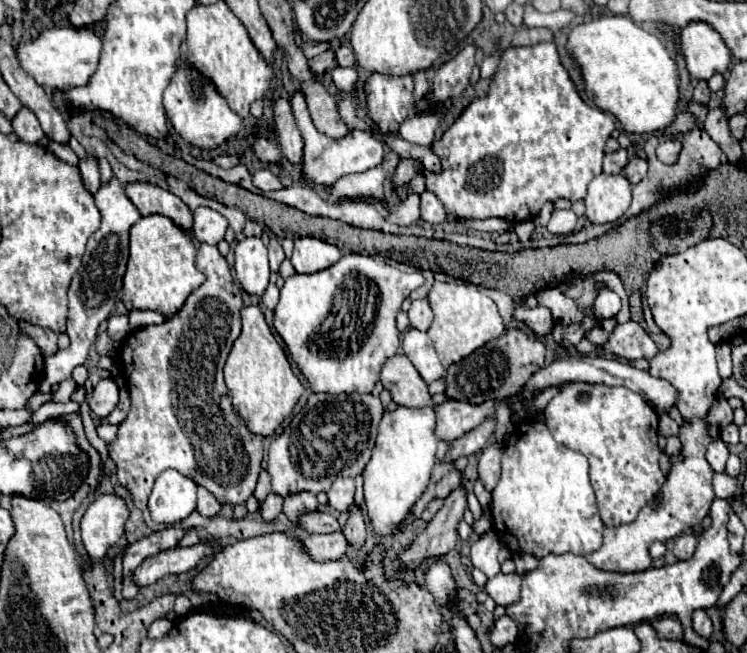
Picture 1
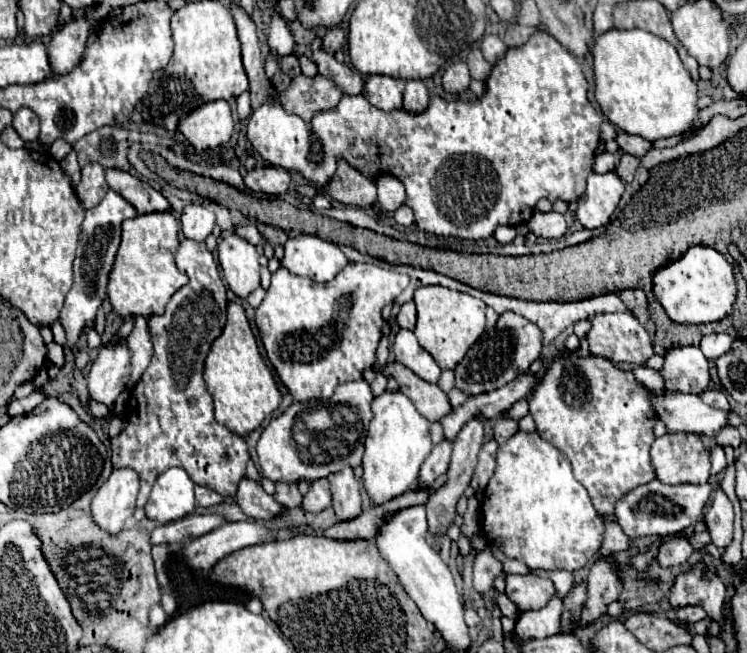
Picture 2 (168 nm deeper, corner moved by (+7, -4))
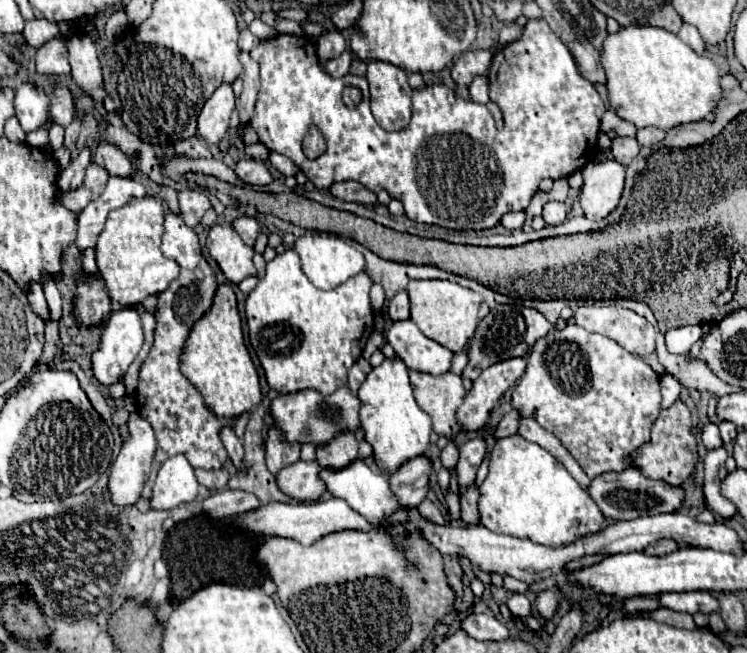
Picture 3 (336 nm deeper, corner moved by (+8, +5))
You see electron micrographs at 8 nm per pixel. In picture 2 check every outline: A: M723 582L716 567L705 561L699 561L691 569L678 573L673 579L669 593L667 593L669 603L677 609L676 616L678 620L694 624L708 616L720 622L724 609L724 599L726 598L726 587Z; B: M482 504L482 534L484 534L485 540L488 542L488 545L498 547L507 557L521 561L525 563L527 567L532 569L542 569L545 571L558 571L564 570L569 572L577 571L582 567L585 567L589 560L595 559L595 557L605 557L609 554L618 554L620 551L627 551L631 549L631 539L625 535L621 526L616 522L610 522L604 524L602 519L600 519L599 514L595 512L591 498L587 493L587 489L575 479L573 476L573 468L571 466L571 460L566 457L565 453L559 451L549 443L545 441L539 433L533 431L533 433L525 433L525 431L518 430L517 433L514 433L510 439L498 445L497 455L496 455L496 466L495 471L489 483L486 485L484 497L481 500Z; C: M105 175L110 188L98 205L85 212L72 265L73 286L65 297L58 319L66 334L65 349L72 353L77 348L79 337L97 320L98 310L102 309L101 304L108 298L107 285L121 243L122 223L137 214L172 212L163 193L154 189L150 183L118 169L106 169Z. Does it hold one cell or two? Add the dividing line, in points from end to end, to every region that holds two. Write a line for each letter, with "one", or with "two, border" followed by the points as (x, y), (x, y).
A: two, border (677, 609), (686, 604), (693, 604), (700, 606), (707, 615)
B: two, border (605, 524), (603, 539), (597, 552), (598, 555)
C: two, border (109, 188), (120, 194), (138, 213)

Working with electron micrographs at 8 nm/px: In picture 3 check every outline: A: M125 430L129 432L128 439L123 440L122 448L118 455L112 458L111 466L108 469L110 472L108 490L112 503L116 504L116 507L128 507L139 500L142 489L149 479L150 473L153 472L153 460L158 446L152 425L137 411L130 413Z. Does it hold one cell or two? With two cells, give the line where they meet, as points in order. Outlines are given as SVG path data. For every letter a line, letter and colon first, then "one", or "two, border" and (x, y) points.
A: one

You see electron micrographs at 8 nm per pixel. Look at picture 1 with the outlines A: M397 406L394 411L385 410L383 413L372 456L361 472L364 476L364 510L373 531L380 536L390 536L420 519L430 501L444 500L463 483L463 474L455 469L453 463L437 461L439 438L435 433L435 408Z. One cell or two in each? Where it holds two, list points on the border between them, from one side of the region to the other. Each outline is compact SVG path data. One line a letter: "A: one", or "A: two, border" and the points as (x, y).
A: two, border (437, 461), (430, 471), (427, 486), (408, 510), (402, 521), (403, 525)

